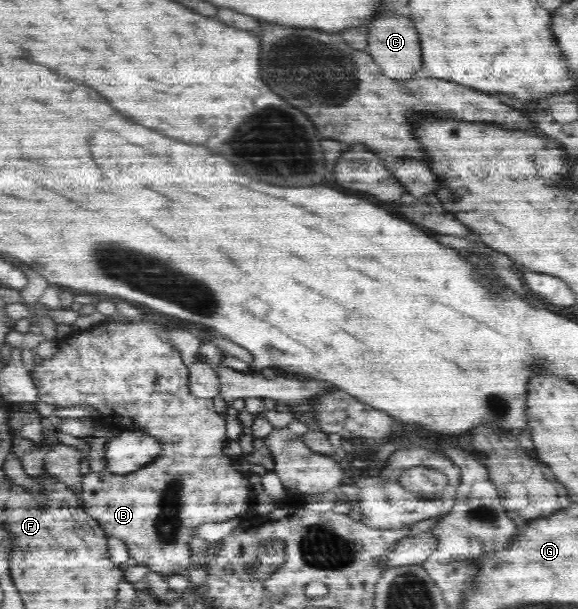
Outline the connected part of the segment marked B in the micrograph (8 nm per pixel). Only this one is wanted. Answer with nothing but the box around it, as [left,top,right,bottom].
[30,322,257,580]

